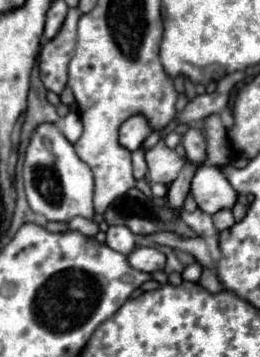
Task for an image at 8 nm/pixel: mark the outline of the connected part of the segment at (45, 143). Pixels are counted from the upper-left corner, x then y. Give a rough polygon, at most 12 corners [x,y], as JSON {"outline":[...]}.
{"outline":[[53,123],[23,165],[47,221],[93,219],[93,173]]}

